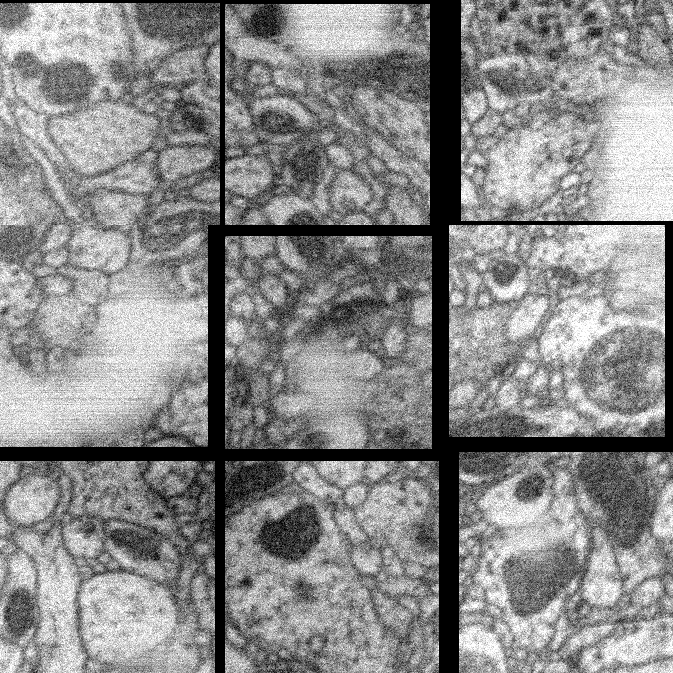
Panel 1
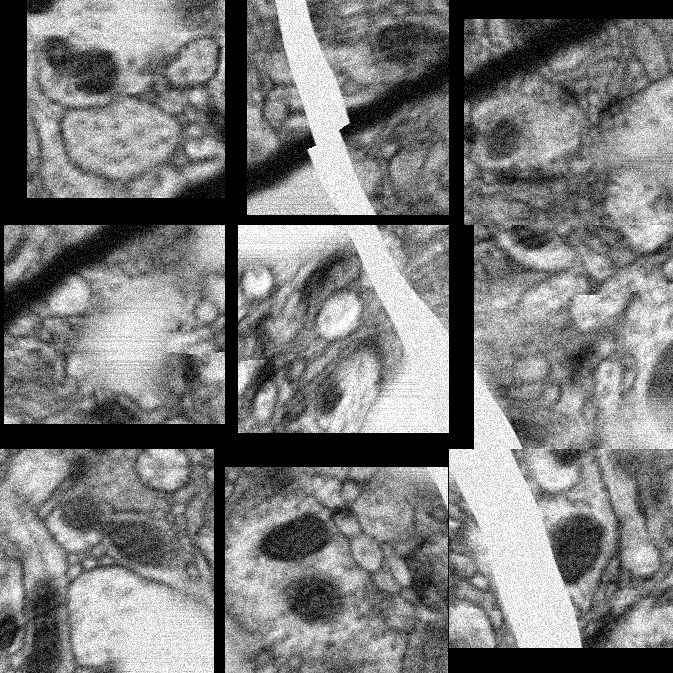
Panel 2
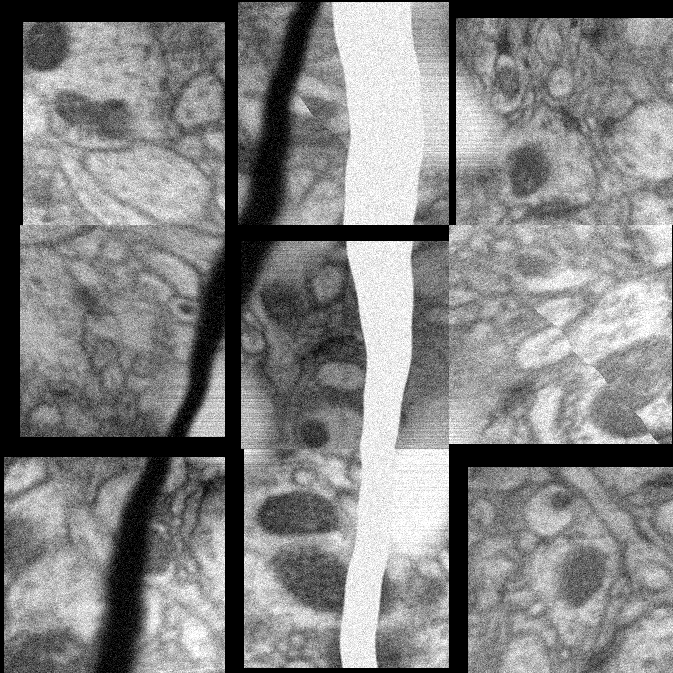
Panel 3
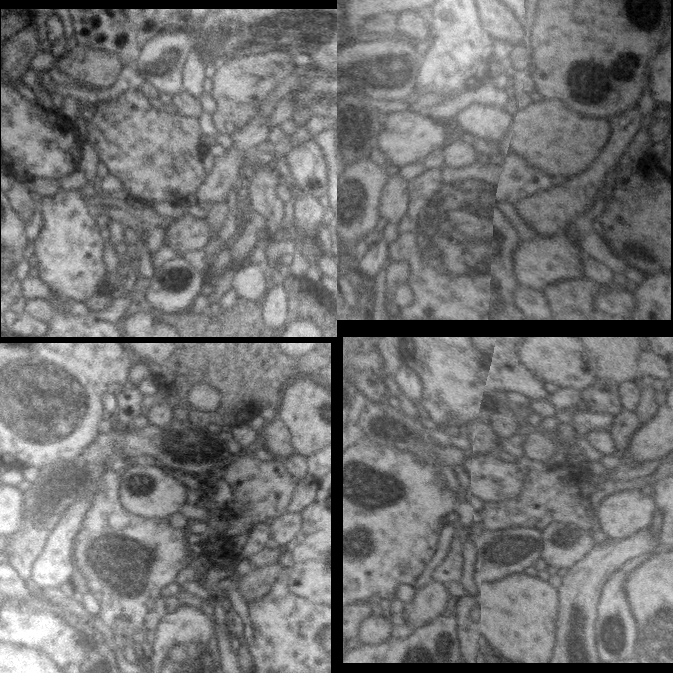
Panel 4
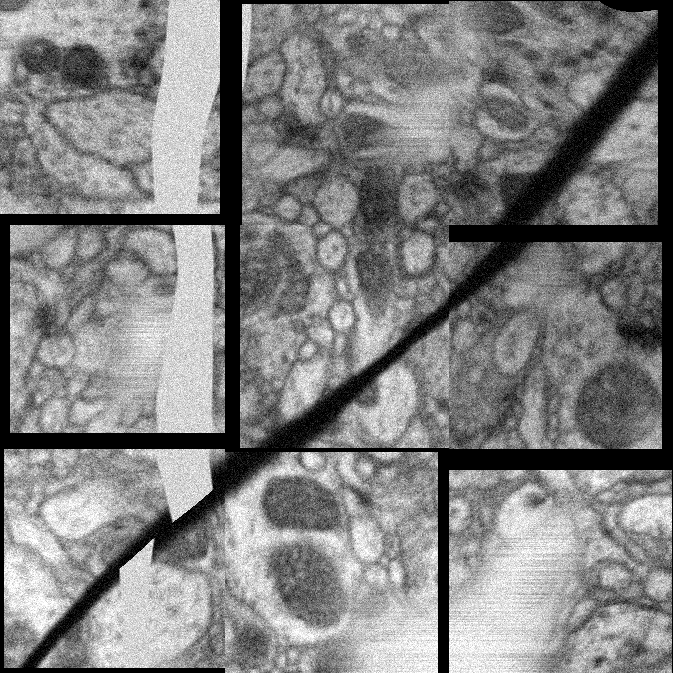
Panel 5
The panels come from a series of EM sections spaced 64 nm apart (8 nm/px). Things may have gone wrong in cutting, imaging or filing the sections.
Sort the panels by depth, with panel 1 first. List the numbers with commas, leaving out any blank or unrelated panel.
1, 4, 2, 3, 5

